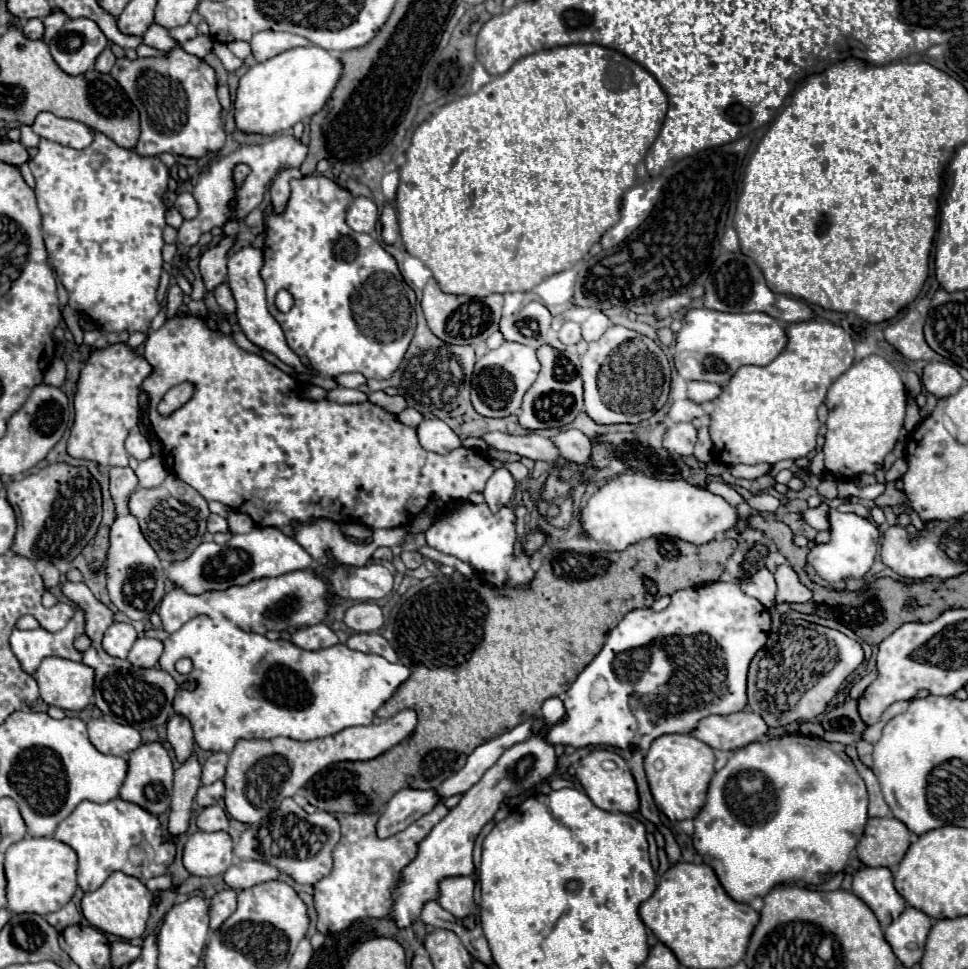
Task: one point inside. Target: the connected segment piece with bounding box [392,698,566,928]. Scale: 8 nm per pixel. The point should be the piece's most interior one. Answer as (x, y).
(447, 851)

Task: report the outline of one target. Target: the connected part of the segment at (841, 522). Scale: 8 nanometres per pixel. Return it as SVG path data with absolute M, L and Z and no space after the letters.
M830 510L830 542L824 546L814 546L808 554L808 564L814 566L818 576L822 576L828 582L844 580L844 578L862 578L876 556L876 550L880 546L880 532L878 526L862 518L858 514L842 514L838 510Z

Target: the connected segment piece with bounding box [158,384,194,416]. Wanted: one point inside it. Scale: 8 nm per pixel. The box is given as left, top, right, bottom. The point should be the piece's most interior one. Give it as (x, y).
(179, 395)

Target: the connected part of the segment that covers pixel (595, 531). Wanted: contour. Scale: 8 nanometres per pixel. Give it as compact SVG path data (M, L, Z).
M620 474L600 488L580 512L584 530L592 540L606 542L610 550L624 550L640 540L664 534L692 544L706 544L738 522L738 510L724 498L688 484L686 480L656 480L644 474Z

